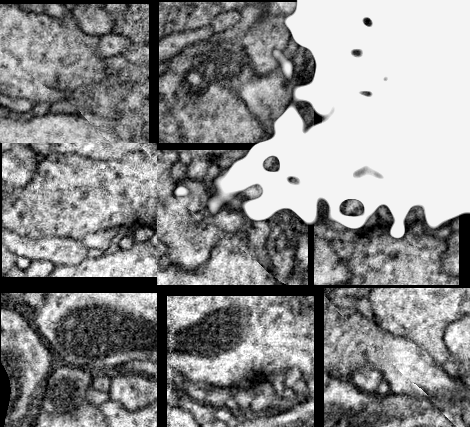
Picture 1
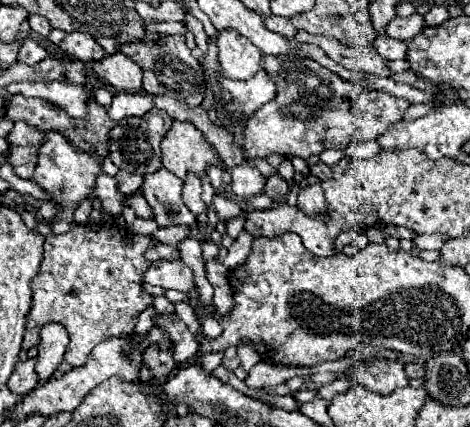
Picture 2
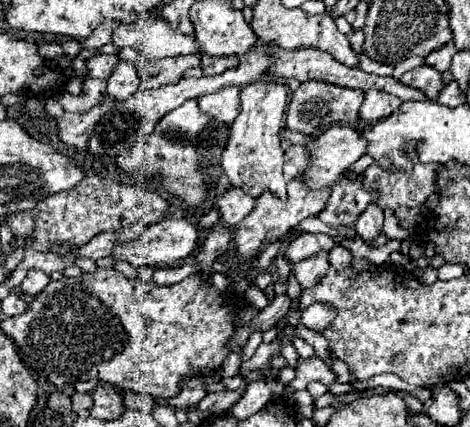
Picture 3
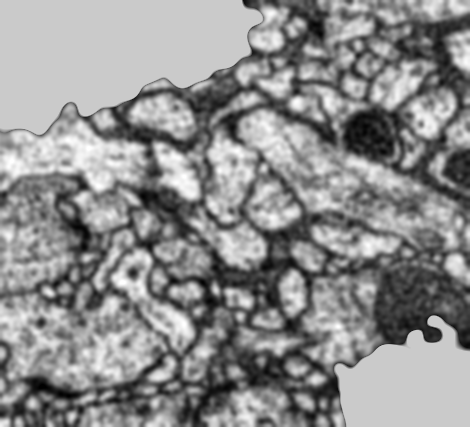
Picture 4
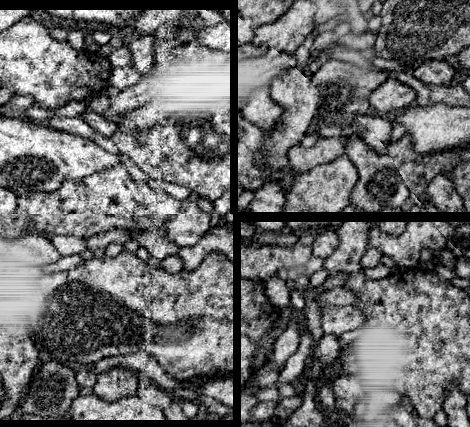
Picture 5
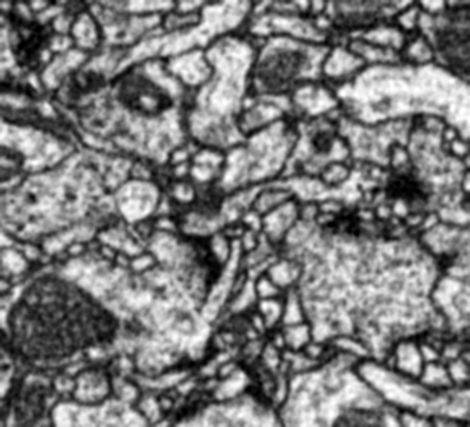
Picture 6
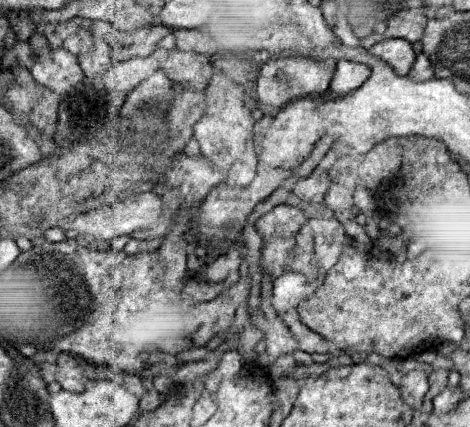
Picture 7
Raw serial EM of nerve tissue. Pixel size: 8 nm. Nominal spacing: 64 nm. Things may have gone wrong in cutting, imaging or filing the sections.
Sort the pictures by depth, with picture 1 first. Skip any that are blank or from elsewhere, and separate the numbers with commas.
1, 2, 5, 6, 3, 7, 4

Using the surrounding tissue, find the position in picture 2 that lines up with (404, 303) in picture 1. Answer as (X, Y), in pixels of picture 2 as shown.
(108, 303)

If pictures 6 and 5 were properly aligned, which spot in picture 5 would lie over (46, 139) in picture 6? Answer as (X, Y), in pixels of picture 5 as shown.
(84, 150)

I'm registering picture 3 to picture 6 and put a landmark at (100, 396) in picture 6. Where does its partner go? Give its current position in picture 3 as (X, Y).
(120, 413)

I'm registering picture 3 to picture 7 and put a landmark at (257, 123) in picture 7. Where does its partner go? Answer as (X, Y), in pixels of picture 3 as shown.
(286, 152)

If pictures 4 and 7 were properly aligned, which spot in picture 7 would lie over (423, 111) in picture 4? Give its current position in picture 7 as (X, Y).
(28, 96)

